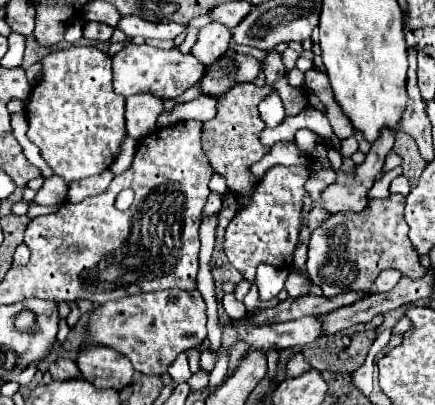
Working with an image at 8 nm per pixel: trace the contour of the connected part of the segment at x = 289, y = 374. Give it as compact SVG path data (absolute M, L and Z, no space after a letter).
M295 354L289 362L287 362L287 370L285 370L285 378L295 378L301 376L303 372L311 370L309 362L303 358L303 354Z

